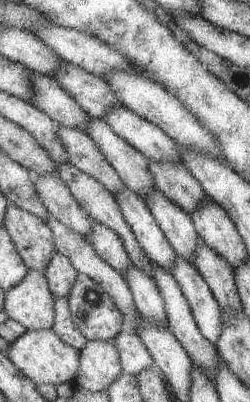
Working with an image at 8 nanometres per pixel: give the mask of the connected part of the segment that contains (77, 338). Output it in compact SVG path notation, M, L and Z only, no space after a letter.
M69 297L57 298L55 310L56 315L53 330L59 334L68 345L82 351L82 349L88 345L89 339L84 335L83 331L78 329L75 318L72 317Z

